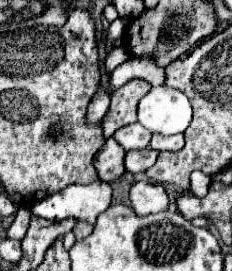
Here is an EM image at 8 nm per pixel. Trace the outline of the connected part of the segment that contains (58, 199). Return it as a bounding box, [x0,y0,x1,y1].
[31,180,111,224]

